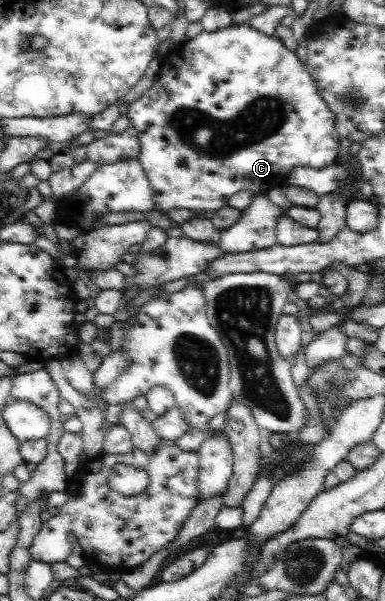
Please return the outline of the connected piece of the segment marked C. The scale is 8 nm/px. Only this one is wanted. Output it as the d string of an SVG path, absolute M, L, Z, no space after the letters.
M237 23L221 28L217 32L201 31L200 34L182 42L171 49L165 56L161 57L160 74L155 78L151 86L147 88L141 96L133 102L125 105L129 127L137 131L137 140L140 144L140 150L136 159L145 172L147 181L152 189L152 200L154 210L163 215L179 209L187 209L193 212L217 211L227 205L228 199L242 190L249 190L255 194L251 205L241 211L240 218L230 227L223 231L216 232L217 247L221 254L246 253L257 249L266 249L277 244L277 224L281 220L282 210L273 202L268 200L268 193L276 186L285 184L287 174L296 168L296 166L309 166L310 168L326 168L336 164L337 153L340 146L340 138L335 129L333 113L327 109L325 102L321 101L317 87L313 84L311 75L307 73L307 67L299 63L295 52L289 51L277 34L271 36L255 30L248 23Z

